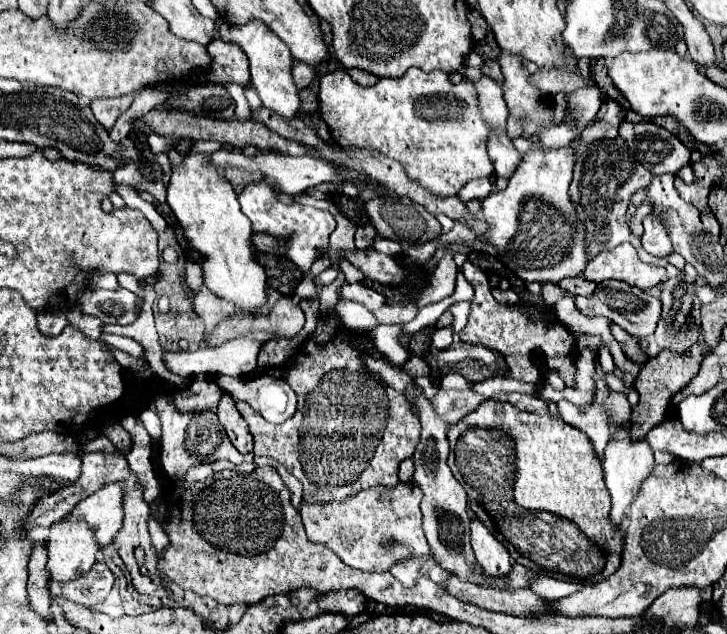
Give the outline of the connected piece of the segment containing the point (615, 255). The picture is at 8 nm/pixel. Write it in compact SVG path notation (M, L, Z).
M622 243L612 251L596 255L584 271L584 277L594 283L606 279L618 279L638 289L648 289L658 285L664 279L664 275L666 275L664 267L654 267L640 261L636 249L630 243Z

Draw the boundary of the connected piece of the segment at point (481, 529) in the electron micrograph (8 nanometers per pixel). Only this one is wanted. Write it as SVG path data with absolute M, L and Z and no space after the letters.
M472 519L470 523L472 533L472 549L480 567L490 577L504 577L510 571L510 555L506 547L480 523L480 519Z

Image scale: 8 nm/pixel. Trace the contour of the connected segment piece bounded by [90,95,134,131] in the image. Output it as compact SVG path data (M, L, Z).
M124 95L124 97L112 97L112 99L94 99L90 103L90 109L94 117L104 125L106 131L110 131L118 119L120 113L124 113L132 105L134 95Z

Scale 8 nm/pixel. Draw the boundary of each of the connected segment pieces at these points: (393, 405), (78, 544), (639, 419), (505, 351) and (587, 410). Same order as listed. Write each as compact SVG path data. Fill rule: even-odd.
M334 309L320 311L316 331L286 371L286 383L296 389L298 395L298 411L294 417L282 425L272 425L246 401L236 403L254 437L254 455L272 457L296 475L304 485L304 499L314 497L312 501L334 501L378 485L394 487L400 463L412 457L416 443L420 441L420 421L412 413L408 399L388 387L378 375L366 371L362 353L358 351L358 341L360 339L340 323Z
M72 515L50 525L48 549L48 571L52 581L76 579L80 571L88 571L96 563L100 545L92 535L92 529Z
M706 343L692 345L688 355L674 355L672 351L660 351L654 359L646 361L640 367L640 373L636 379L636 391L640 393L640 403L632 409L632 419L630 419L632 439L646 437L646 433L664 419L670 399L698 373L700 363L702 363L702 351L706 351Z
M464 263L462 273L476 291L476 295L472 299L472 311L470 311L468 325L460 331L462 341L498 351L508 363L508 377L534 383L540 377L540 369L550 369L550 371L560 373L560 377L566 381L566 385L574 385L574 373L576 373L576 367L574 367L576 339L574 339L574 335L560 323L550 323L544 317L544 309L540 309L540 307L498 303L490 293L486 273L482 269L478 269L476 265Z
M560 401L558 413L568 425L586 433L590 437L596 453L602 457L604 447L610 439L610 429L612 429L612 423L608 419L606 409L598 401L590 403L588 407L578 407L570 401Z

